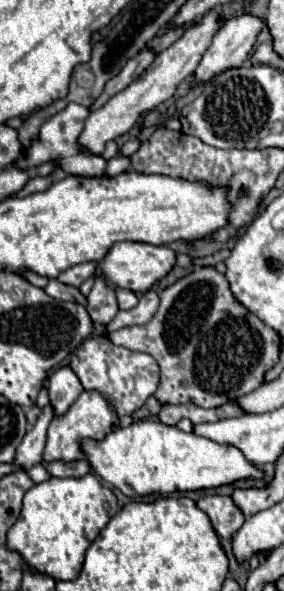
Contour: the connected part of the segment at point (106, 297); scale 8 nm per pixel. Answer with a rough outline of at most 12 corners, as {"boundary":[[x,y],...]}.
{"boundary":[[103,278],[87,296],[93,322],[109,324],[117,314],[115,286]]}

